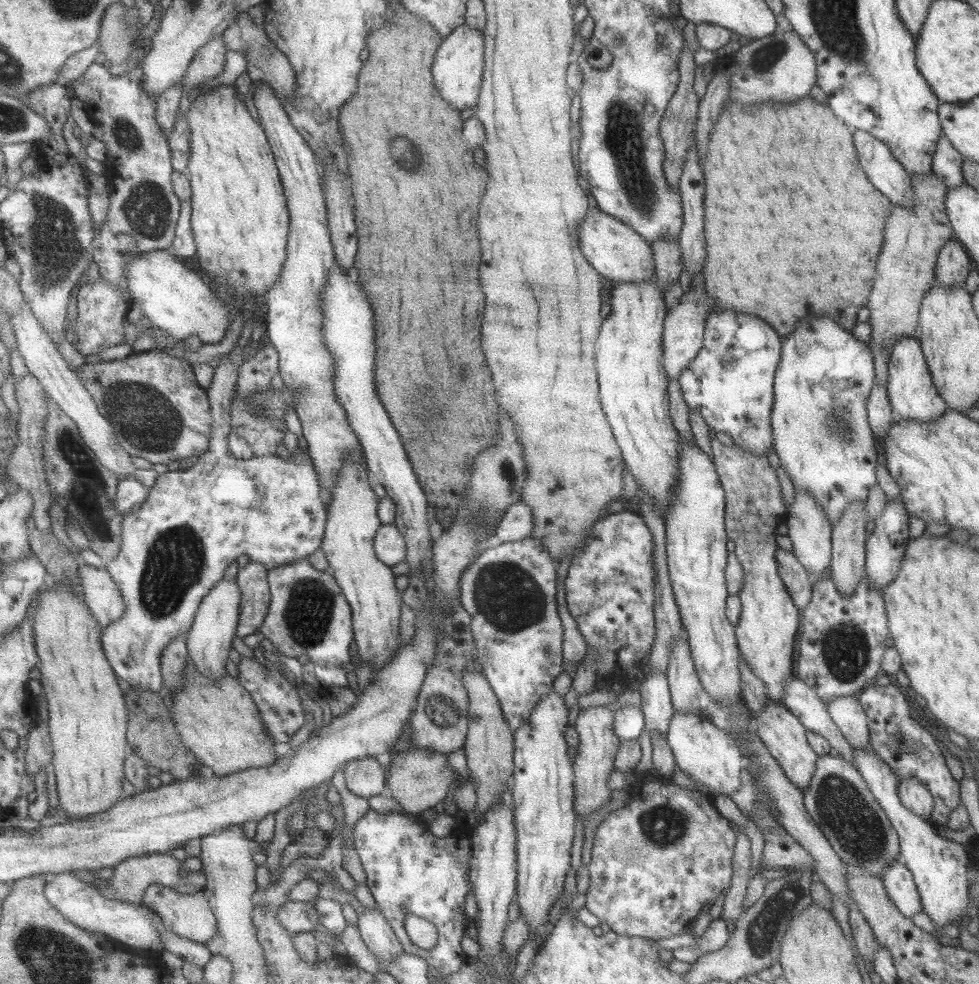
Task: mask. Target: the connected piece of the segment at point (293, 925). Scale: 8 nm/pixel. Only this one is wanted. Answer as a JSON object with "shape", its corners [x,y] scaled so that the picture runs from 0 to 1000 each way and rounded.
{"shape":[[[294,916],[283,923],[284,934],[294,946],[304,949],[308,947],[323,948],[323,941],[329,939],[329,929],[323,922],[324,916]]]}

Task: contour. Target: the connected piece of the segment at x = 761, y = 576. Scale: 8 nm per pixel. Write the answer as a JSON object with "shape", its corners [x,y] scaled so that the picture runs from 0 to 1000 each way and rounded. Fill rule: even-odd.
{"shape":[[[732,446],[726,448],[727,459],[730,465],[730,477],[741,500],[741,536],[743,546],[751,551],[753,568],[759,575],[760,598],[755,602],[758,622],[754,634],[751,635],[753,655],[761,674],[768,683],[775,687],[780,694],[783,709],[788,713],[800,713],[802,693],[811,685],[811,648],[818,635],[818,621],[811,614],[807,603],[797,587],[792,566],[794,553],[791,541],[794,536],[803,529],[804,518],[799,503],[793,479],[787,475],[783,462],[770,463],[753,454],[744,454]]]}

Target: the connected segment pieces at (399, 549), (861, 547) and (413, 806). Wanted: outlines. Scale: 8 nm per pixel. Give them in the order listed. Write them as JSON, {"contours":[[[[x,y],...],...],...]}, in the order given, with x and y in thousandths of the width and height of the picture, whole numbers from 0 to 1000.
{"contours":[[[[407,533],[392,534],[384,544],[384,561],[394,573],[404,575],[415,570],[417,550]]],[[[873,510],[866,515],[858,528],[851,534],[849,552],[851,553],[849,574],[846,578],[850,583],[850,590],[858,604],[872,604],[880,583],[884,583],[884,553],[888,543],[885,543],[885,532],[889,529],[884,512]]],[[[429,761],[408,766],[398,778],[396,807],[404,812],[420,828],[428,830],[458,811],[466,794],[466,782],[460,778],[458,765],[443,761]]]]}

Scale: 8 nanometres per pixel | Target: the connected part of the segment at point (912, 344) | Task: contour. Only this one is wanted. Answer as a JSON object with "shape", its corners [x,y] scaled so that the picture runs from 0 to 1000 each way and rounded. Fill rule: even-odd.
{"shape":[[[939,343],[919,345],[911,354],[908,365],[908,382],[904,393],[910,415],[913,415],[913,419],[917,419],[922,427],[951,429],[960,425],[969,416],[952,389],[952,381],[944,364]]]}

